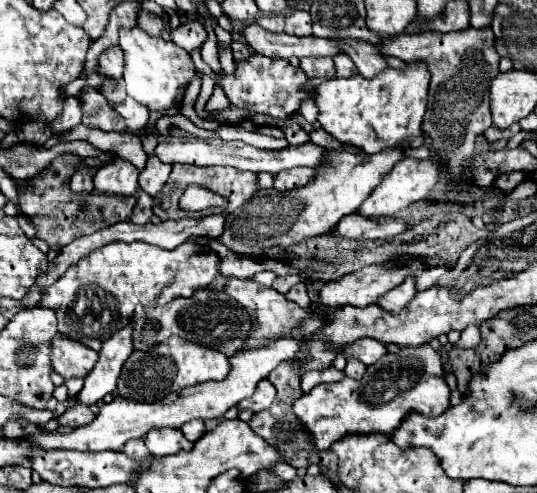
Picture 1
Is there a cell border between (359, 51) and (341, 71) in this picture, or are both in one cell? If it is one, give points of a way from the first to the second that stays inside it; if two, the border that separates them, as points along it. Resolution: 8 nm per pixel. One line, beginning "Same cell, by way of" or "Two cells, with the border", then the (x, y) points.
Two cells, with the border (343, 53), (345, 53), (345, 55), (350, 56), (352, 62), (354, 62), (354, 64), (356, 65), (357, 73)

